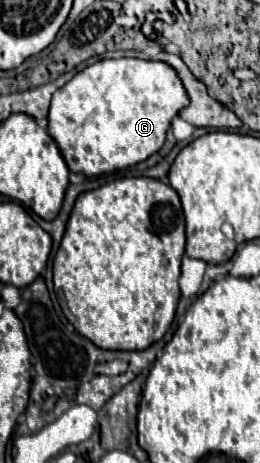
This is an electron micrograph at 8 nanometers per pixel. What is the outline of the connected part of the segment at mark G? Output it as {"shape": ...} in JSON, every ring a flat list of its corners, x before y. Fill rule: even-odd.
{"shape":[[139,58,99,60,87,66,83,72,75,74,53,94,49,110,49,134,59,144,71,172,79,172,85,176,109,174,143,162,151,154,159,152,173,116,177,116,179,110,183,110,185,106,187,92,183,92,183,84,169,64]]}

